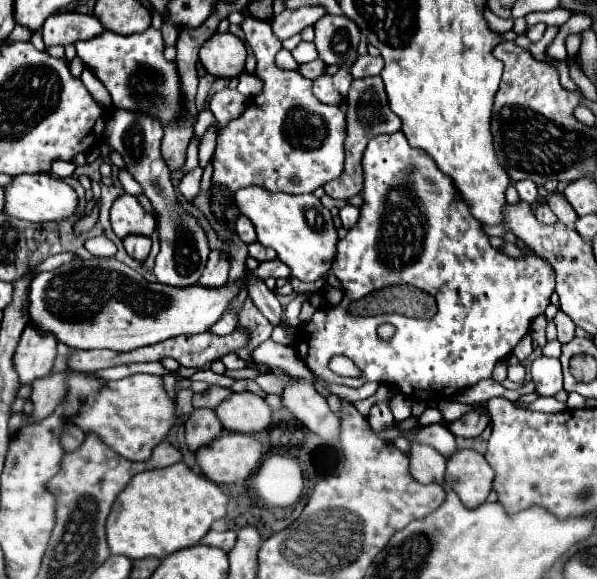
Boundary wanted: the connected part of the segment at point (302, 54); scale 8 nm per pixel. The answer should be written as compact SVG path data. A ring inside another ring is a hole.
M301 42L291 54L299 64L305 64L305 62L311 62L317 58L317 50L315 50L313 42Z

